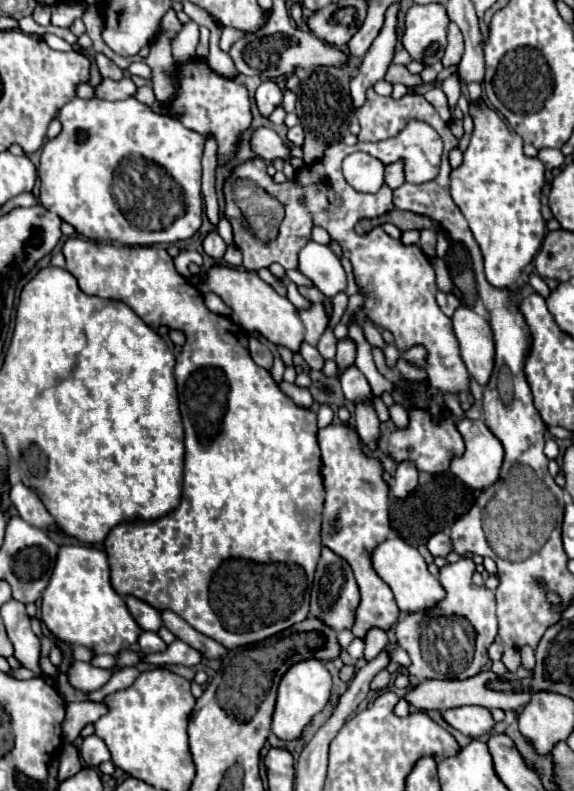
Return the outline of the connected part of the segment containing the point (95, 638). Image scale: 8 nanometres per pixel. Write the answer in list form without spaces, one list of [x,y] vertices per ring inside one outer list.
[[[90,546],[60,548],[50,584],[44,590],[41,602],[41,620],[60,642],[86,646],[94,654],[116,656],[130,648],[142,632],[130,616],[124,598],[118,596],[110,584],[106,554]]]

